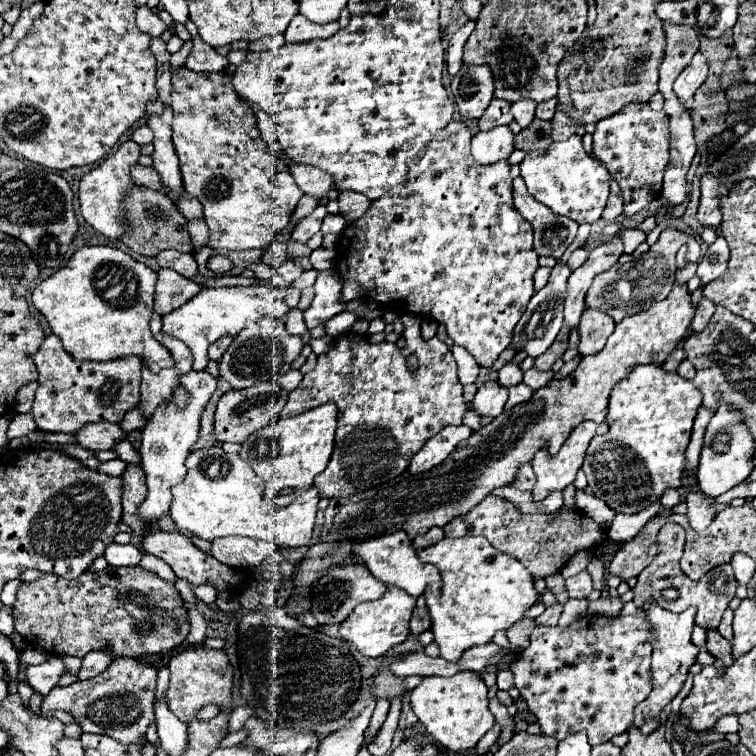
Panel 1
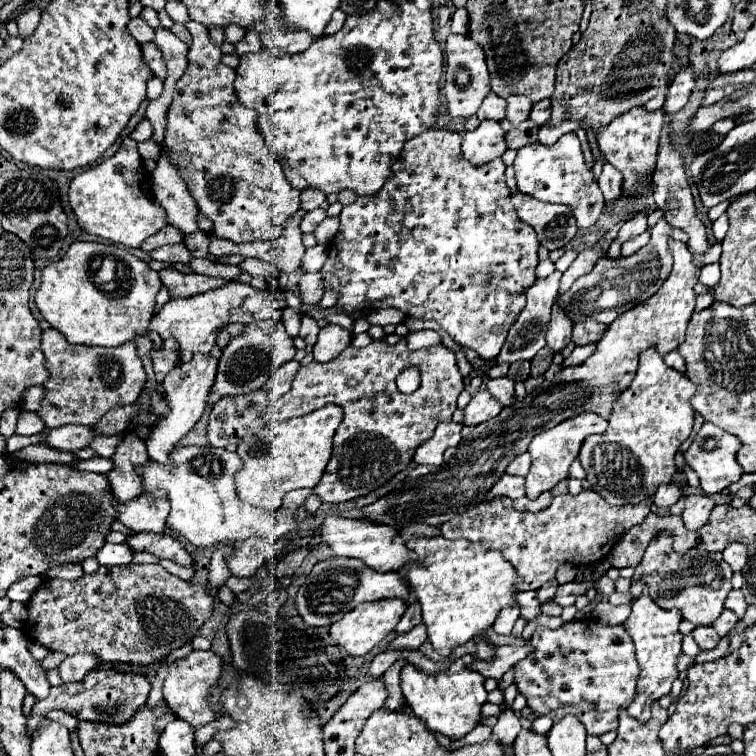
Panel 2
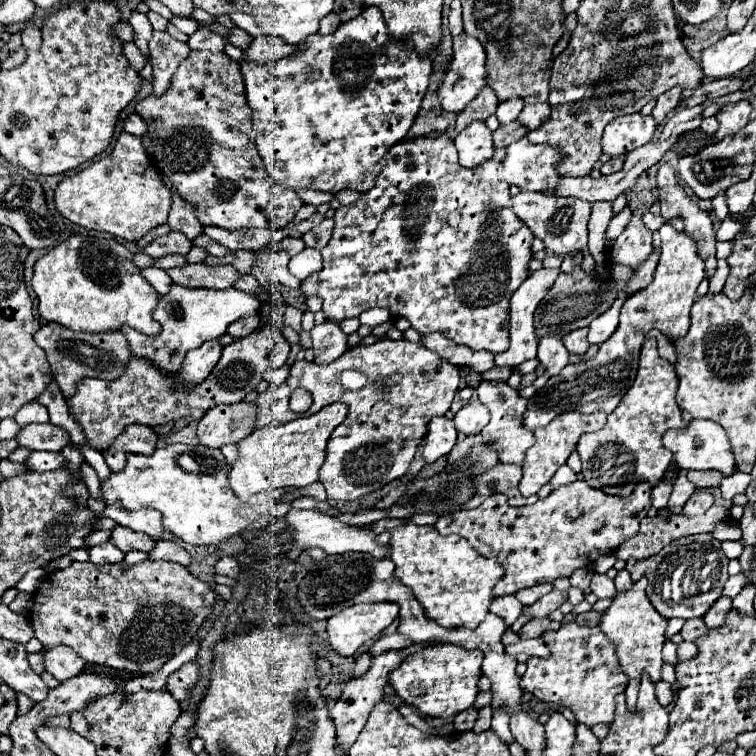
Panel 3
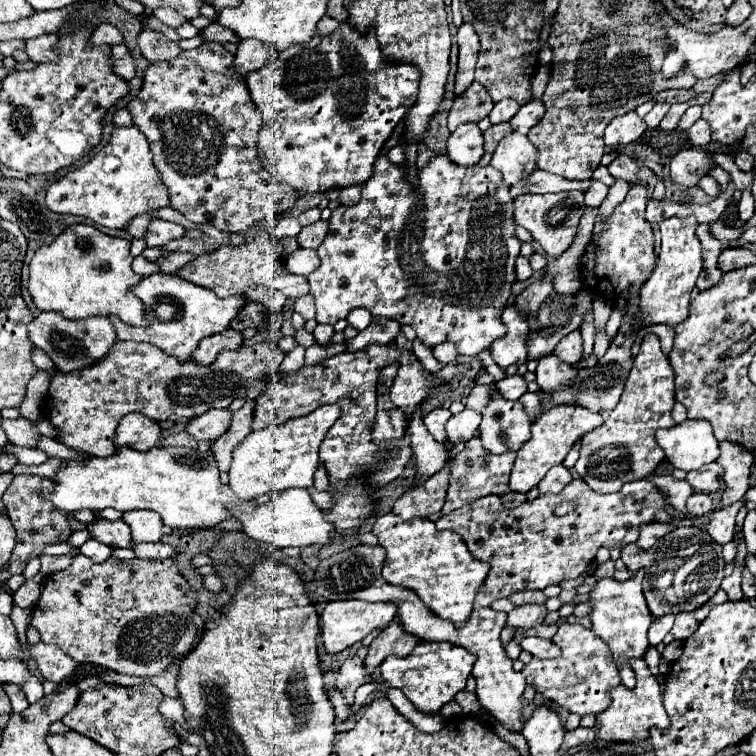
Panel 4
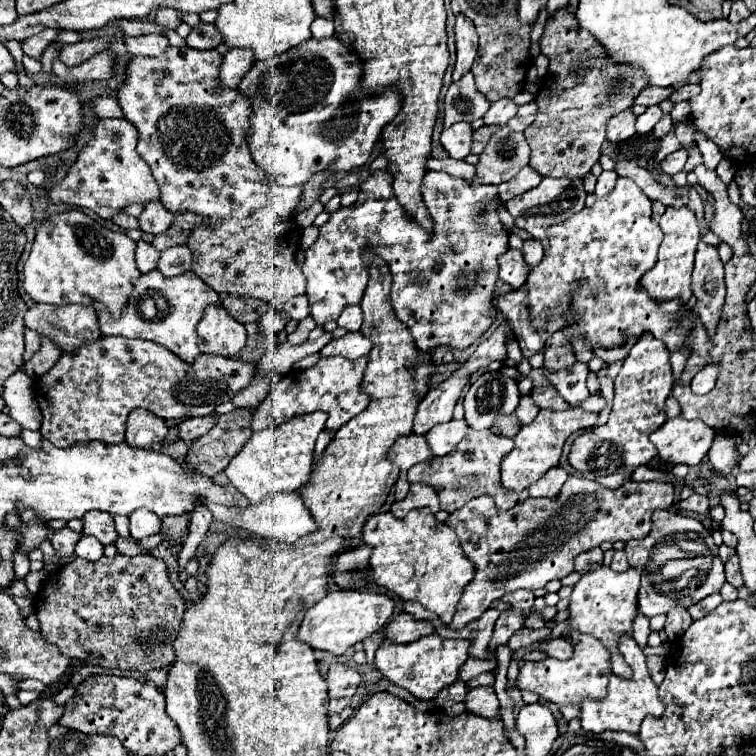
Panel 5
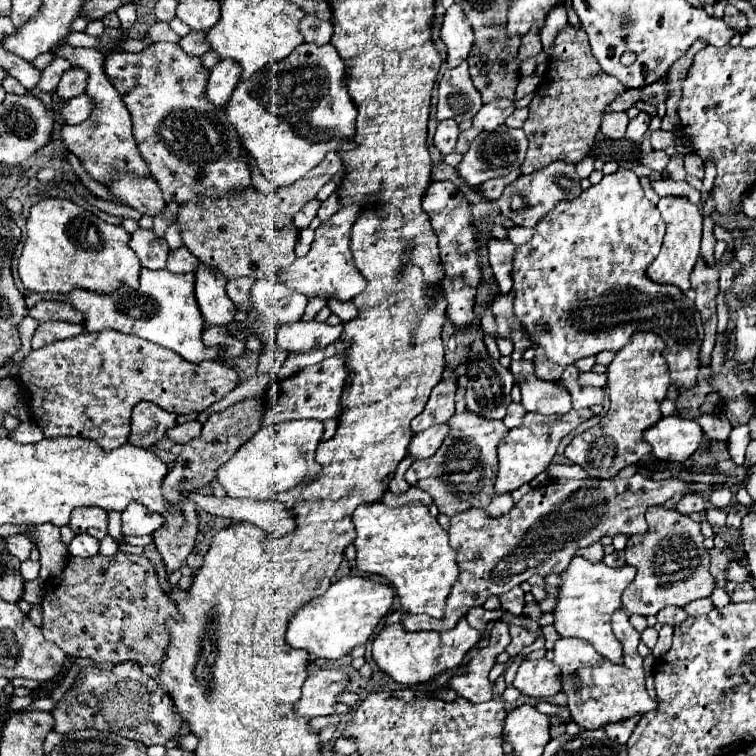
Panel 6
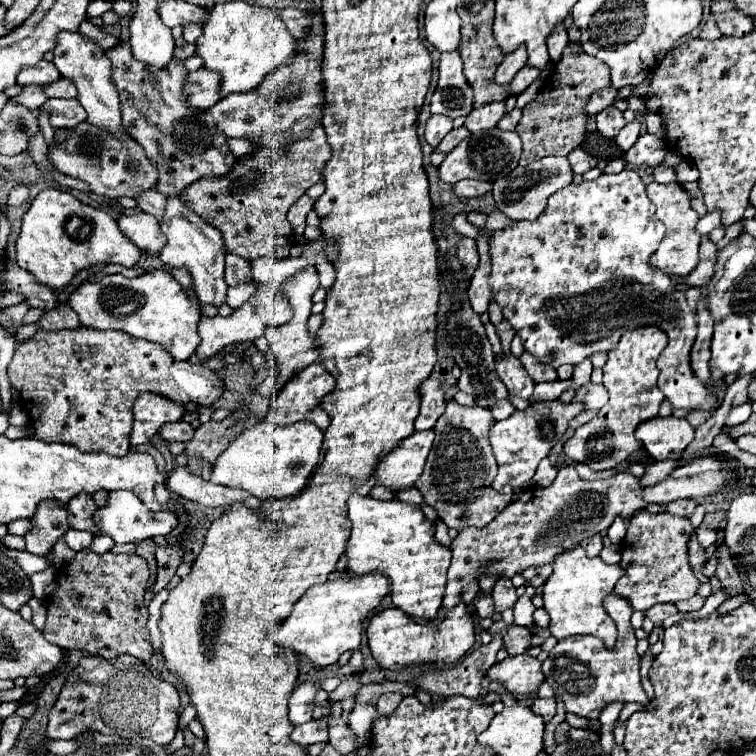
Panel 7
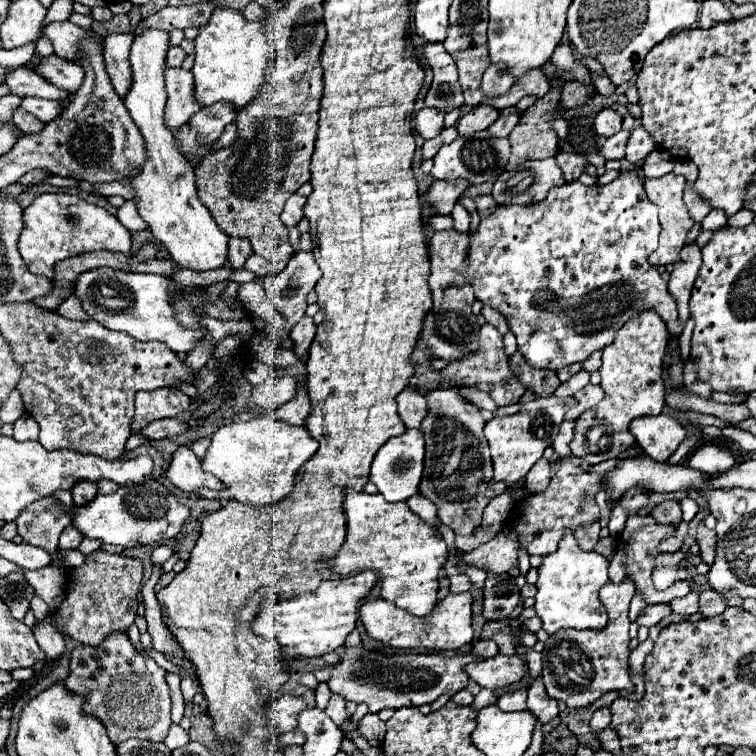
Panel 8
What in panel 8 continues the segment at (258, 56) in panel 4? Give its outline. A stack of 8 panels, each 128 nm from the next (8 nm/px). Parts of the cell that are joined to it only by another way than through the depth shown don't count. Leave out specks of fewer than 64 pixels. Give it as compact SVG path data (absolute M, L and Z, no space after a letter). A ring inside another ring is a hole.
M166 68L168 104L164 120L168 130L180 128L180 124L186 124L192 118L192 114L196 114L202 108L192 96L192 84L192 72L184 68Z

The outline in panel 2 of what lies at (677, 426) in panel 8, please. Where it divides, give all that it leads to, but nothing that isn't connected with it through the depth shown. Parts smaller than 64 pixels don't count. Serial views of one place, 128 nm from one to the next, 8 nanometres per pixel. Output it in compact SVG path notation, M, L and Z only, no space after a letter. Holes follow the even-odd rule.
M712 422L702 424L702 428L696 434L694 442L684 452L684 458L686 458L688 466L698 474L700 488L704 490L704 494L708 494L708 496L718 494L718 492L726 490L732 482L740 480L744 470L740 468L740 464L736 460L738 450L740 450L740 440L736 440L736 436L732 436L730 432L726 432L724 428L720 428L720 426L712 424Z

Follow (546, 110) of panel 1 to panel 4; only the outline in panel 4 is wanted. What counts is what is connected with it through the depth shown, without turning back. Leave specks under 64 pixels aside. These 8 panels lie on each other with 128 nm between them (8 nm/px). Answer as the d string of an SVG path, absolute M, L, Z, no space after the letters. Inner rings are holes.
M532 100L532 102L524 104L524 106L514 114L514 118L510 120L510 124L512 124L512 128L514 128L516 132L528 134L530 128L536 126L536 124L542 120L544 112L546 112L544 102L542 102L542 100Z

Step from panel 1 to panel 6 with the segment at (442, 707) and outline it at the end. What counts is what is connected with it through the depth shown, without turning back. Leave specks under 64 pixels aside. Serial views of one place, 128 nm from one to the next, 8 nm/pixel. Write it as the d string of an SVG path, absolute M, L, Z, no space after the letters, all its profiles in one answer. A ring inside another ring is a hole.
M462 618L458 622L458 626L448 632L423 631L423 640L420 640L420 632L408 634L402 628L402 624L392 624L392 626L384 626L384 630L374 638L372 654L374 654L374 662L380 666L380 670L384 670L392 680L396 680L398 684L404 684L404 686L416 686L416 684L434 680L444 670L460 666L466 652L472 646L476 646L478 640L480 640L480 632L476 628L472 628L466 622L466 618Z

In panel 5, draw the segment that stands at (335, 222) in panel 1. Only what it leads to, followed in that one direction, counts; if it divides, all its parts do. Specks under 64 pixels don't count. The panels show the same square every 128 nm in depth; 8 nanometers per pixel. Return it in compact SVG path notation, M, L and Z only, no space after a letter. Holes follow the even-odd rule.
M308 226L308 228L302 228L302 238L300 238L300 248L302 250L308 250L314 242L316 242L316 238L318 238L318 232L320 232L320 228L318 226Z

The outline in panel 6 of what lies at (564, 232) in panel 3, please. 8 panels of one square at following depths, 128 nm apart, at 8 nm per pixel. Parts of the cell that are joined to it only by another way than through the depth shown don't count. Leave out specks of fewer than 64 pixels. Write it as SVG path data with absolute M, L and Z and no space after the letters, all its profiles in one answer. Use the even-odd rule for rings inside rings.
M552 162L550 166L546 166L534 174L524 174L514 184L510 184L504 190L504 194L500 196L498 208L516 226L534 228L556 204L560 204L560 200L574 200L576 196L580 196L580 192L582 192L582 186L580 186L576 168L566 162Z

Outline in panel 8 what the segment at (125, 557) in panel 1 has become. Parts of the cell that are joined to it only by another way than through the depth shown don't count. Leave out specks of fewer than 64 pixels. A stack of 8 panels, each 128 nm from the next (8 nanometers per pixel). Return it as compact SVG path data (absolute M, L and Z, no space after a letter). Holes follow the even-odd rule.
M72 524L68 528L64 528L64 532L60 534L60 548L62 550L70 550L70 548L78 548L84 536L80 536L80 532L76 532L76 528L72 528Z

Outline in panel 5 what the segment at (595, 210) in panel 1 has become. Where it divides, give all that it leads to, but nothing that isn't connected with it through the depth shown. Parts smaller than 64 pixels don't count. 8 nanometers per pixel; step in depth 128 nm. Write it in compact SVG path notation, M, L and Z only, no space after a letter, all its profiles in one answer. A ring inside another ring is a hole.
M500 128L480 154L476 178L482 184L502 184L512 180L530 162L530 146L524 134Z

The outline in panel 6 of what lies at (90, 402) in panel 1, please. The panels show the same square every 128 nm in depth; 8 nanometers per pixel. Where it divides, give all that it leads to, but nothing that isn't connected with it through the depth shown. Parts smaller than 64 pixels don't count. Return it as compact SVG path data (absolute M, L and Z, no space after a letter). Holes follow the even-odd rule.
M43 300L33 306L28 311L28 316L38 320L38 322L48 322L48 320L62 320L70 324L82 324L84 316L80 310L72 308L68 302L56 302L56 300Z

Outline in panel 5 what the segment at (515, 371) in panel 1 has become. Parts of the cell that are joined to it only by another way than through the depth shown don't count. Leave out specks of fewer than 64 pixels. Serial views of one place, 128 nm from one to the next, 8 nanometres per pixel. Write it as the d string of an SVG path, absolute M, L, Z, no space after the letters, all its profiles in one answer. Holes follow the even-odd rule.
M508 414L508 416L500 416L500 420L496 420L496 424L492 424L490 432L496 432L498 436L508 436L514 438L516 432L520 432L522 424L518 422L516 414Z

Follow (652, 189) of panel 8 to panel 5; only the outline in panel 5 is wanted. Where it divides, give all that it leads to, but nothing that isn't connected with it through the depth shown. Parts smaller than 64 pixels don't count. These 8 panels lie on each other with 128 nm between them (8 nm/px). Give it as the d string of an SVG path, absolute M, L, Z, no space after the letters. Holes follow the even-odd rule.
M666 208L666 212L660 218L660 228L664 232L664 240L660 244L660 254L658 262L652 270L648 270L640 284L648 292L648 296L656 302L664 300L680 300L686 304L692 296L690 288L690 276L694 270L694 254L696 254L696 244L700 240L700 228L696 224L696 216L690 212L690 208Z

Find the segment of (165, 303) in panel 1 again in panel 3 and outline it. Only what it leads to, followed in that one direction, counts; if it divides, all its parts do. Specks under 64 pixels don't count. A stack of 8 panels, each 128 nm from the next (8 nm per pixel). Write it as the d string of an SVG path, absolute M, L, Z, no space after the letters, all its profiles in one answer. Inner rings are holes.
M186 264L182 268L170 268L168 276L174 284L184 288L214 288L226 290L234 286L240 272L232 266L208 266L208 264Z

